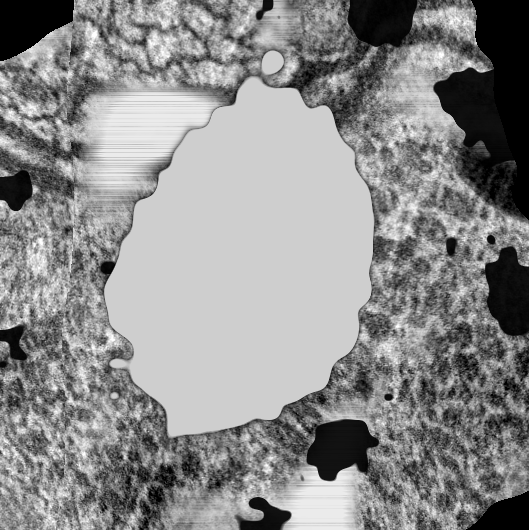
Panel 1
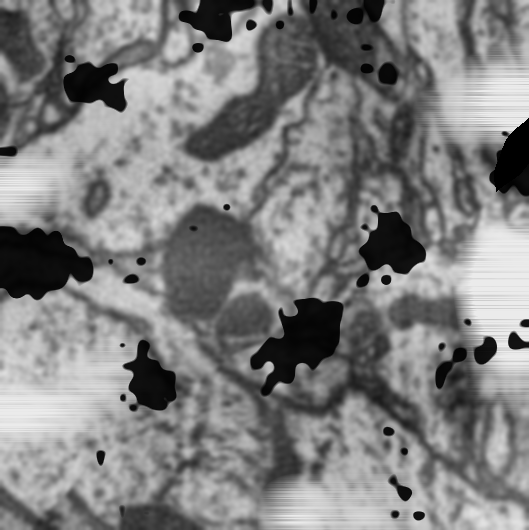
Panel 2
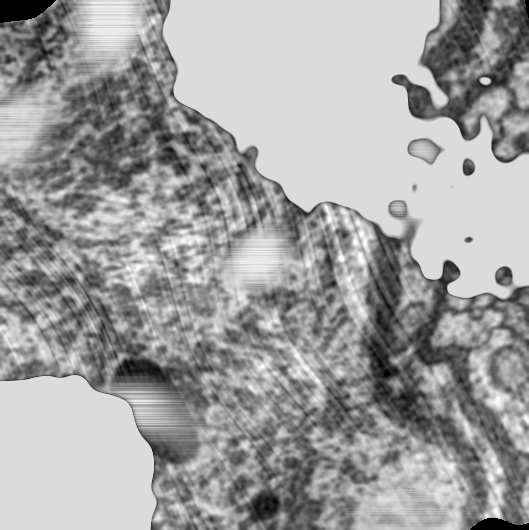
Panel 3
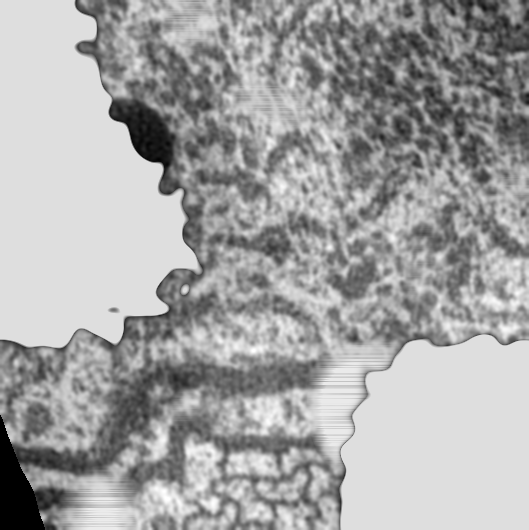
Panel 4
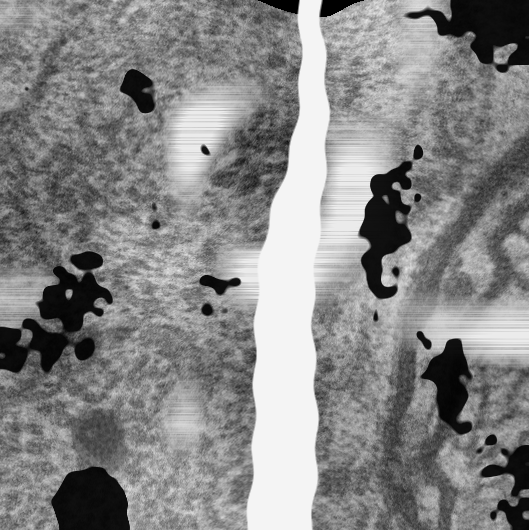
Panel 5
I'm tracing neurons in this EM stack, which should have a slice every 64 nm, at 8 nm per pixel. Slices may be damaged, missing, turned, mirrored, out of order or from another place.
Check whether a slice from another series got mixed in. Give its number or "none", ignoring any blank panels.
2

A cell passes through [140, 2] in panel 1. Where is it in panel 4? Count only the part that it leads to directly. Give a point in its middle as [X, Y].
[291, 526]

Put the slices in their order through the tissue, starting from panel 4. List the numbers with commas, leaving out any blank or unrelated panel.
4, 3, 5, 1

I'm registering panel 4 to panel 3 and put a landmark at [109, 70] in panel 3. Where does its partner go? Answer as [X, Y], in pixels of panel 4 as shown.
[442, 80]

